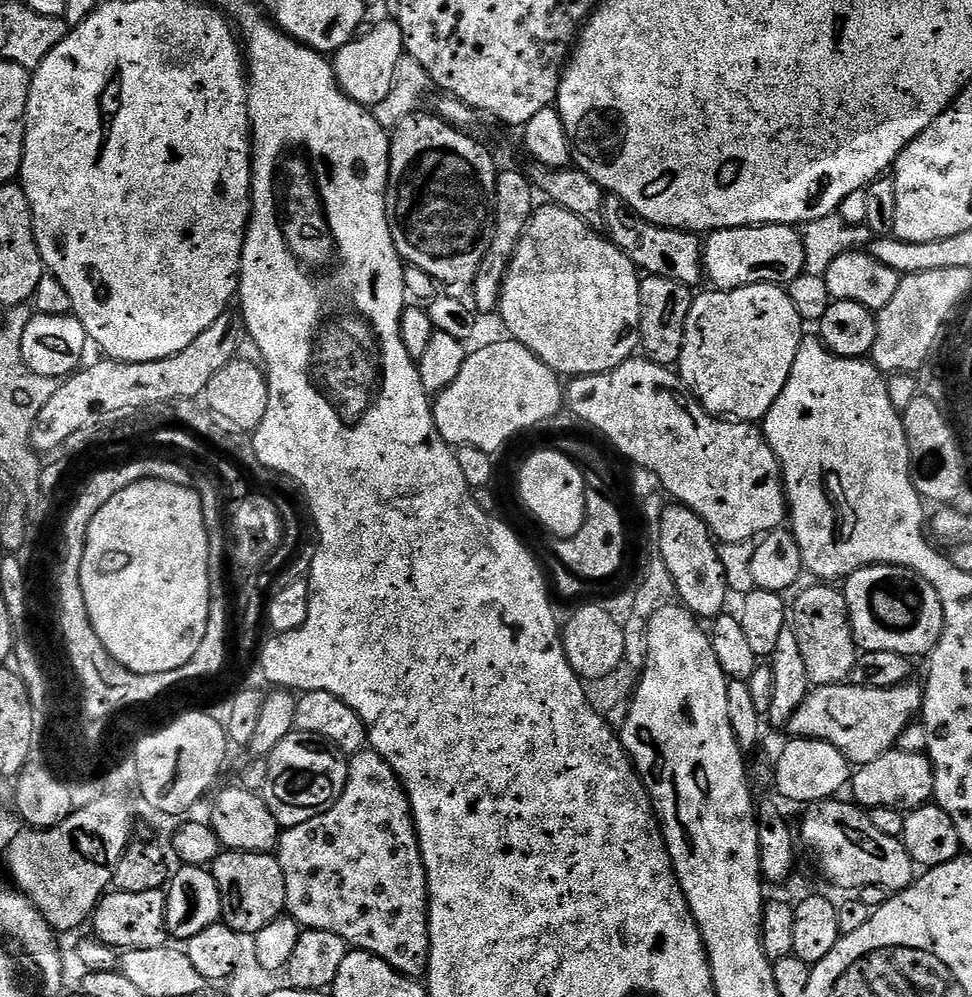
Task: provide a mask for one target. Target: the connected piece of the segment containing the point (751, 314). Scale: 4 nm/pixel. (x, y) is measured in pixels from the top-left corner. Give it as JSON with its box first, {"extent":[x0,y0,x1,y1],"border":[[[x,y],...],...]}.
{"extent":[678,284,806,422],"border":[[[751,284],[745,288],[729,288],[727,290],[711,290],[695,297],[690,306],[690,314],[686,318],[684,327],[684,341],[680,347],[680,359],[678,361],[678,375],[684,382],[685,388],[704,405],[705,410],[721,418],[731,418],[736,422],[760,422],[764,415],[774,406],[778,394],[786,386],[790,378],[790,370],[794,370],[794,358],[798,358],[800,343],[806,338],[806,321],[800,317],[800,314],[794,302],[789,298],[787,291],[779,284]]]}

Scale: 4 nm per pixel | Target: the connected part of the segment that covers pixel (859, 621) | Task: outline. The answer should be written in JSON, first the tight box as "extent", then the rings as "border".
{"extent":[842,564,944,658],"border":[[[872,564],[847,577],[842,591],[852,623],[857,649],[865,652],[890,650],[909,658],[927,657],[944,629],[944,607],[926,578],[899,564]]]}

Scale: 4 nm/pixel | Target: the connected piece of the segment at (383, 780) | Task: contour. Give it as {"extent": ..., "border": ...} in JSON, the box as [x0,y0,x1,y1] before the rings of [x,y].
{"extent":[278,750,428,978],"border":[[[365,750],[357,752],[348,760],[348,781],[344,793],[322,814],[310,818],[310,822],[302,822],[293,828],[285,828],[280,833],[278,845],[278,859],[282,866],[282,874],[286,878],[286,912],[293,916],[301,926],[307,930],[326,930],[330,934],[338,934],[353,949],[362,952],[373,952],[404,975],[420,978],[428,970],[428,872],[424,868],[424,859],[420,853],[420,840],[416,836],[416,822],[412,819],[412,803],[408,801],[408,794],[396,771],[387,764],[376,752]]]}

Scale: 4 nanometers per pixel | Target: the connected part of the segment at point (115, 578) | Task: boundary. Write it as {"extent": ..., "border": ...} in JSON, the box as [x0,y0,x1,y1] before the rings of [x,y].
{"extent":[81,480,211,674],"border":[[[139,480],[126,487],[120,493],[114,494],[110,502],[95,514],[90,522],[88,536],[85,538],[85,554],[82,557],[81,588],[85,595],[86,608],[89,611],[89,620],[101,639],[102,646],[122,666],[138,674],[163,674],[170,670],[176,670],[190,662],[190,658],[197,653],[198,646],[205,637],[207,620],[211,610],[211,580],[208,563],[210,562],[210,542],[206,522],[203,520],[203,502],[200,500],[199,491],[195,487],[186,484],[171,484],[161,480]]]}

